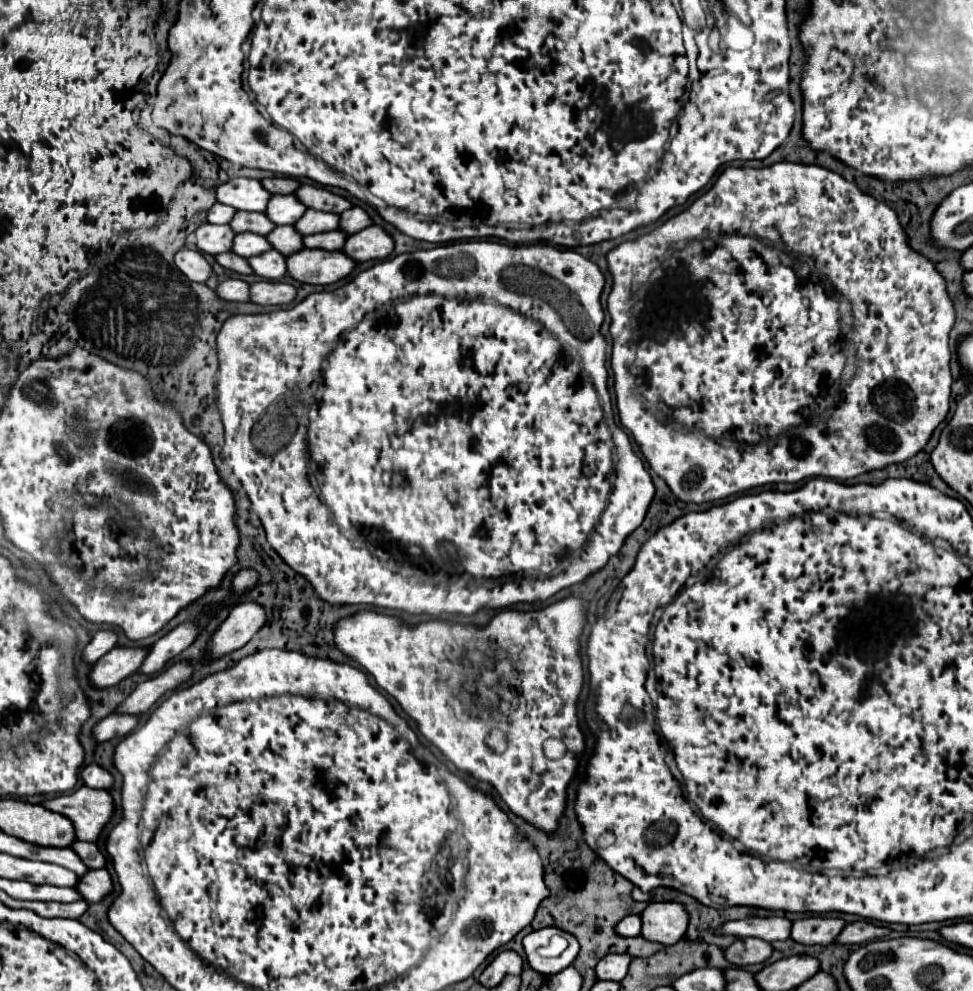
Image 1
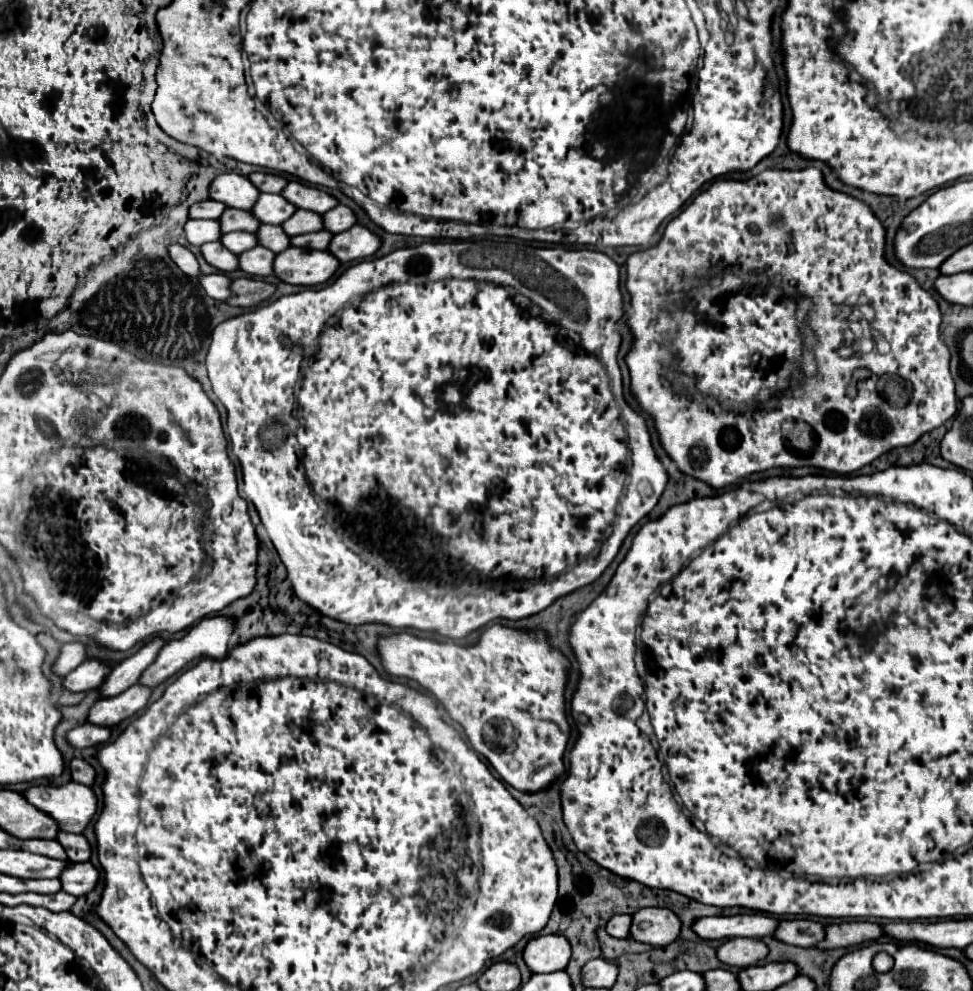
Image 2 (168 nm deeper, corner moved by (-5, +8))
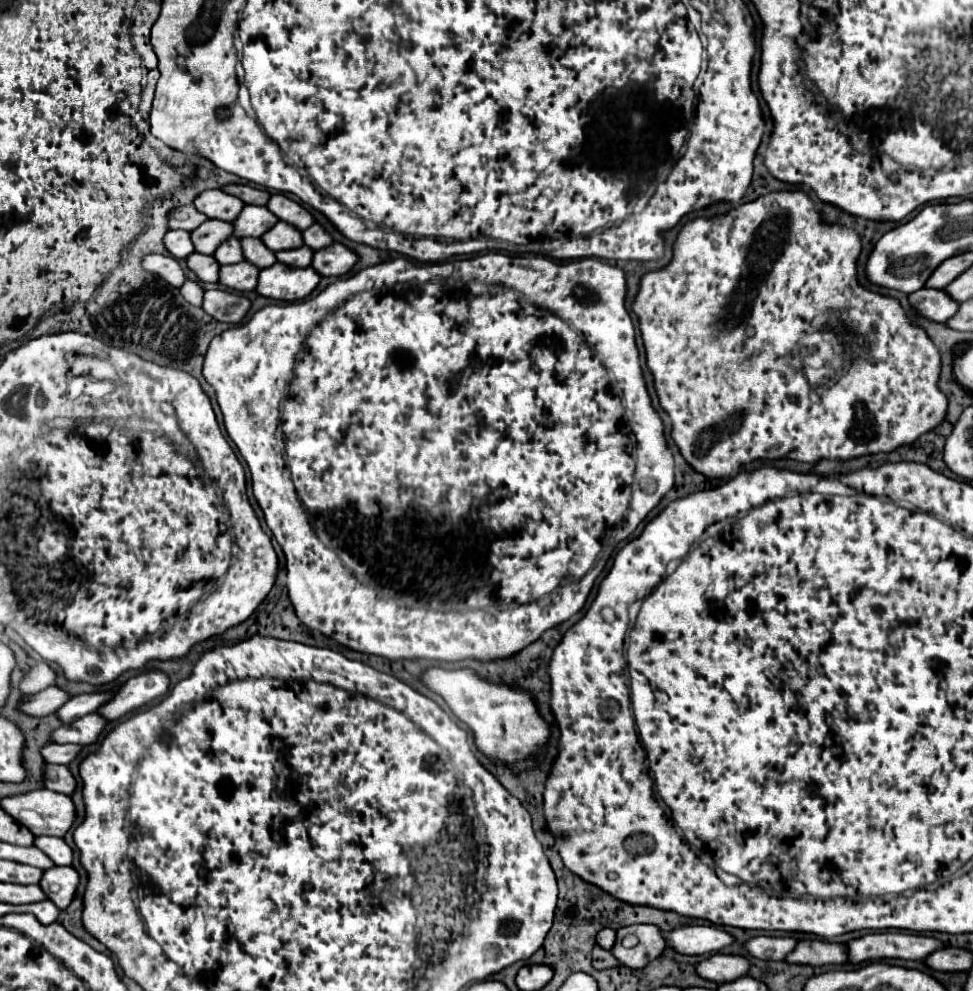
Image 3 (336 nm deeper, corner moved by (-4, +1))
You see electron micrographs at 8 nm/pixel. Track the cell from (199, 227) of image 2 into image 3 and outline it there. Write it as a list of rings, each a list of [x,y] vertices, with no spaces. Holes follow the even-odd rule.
[[[166,231],[164,247],[174,259],[186,259],[190,253],[194,253],[194,245],[190,245],[188,231]]]

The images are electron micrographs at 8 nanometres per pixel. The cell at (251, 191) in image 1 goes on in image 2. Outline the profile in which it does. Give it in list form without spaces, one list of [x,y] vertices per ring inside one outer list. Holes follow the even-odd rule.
[[[219,174],[211,182],[209,194],[213,200],[241,210],[251,210],[259,198],[259,190],[253,182],[241,174]]]

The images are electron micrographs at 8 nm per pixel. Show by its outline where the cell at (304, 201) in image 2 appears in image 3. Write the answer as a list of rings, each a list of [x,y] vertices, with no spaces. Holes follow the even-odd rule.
[[[272,193],[270,201],[266,203],[266,207],[280,219],[286,221],[288,225],[300,229],[308,229],[314,223],[314,217],[296,201],[284,197],[282,193]]]

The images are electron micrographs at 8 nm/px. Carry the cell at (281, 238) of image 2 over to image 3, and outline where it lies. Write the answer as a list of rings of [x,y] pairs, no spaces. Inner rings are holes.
[[[244,237],[240,239],[240,245],[242,245],[242,253],[244,253],[244,259],[252,265],[256,265],[258,269],[266,269],[270,265],[274,265],[274,253],[270,253],[270,249],[266,249],[266,245],[262,245],[260,239],[254,239],[254,237]]]

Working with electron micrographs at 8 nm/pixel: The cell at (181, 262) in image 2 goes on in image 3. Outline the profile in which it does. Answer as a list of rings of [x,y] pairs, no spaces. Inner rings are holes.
[[[146,255],[142,259],[142,269],[158,275],[170,287],[180,287],[186,281],[180,263],[174,261],[174,257],[170,257],[170,255]]]

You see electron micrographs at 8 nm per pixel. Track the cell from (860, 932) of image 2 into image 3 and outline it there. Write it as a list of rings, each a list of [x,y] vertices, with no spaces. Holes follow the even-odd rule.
[[[804,939],[786,955],[786,963],[810,967],[842,965],[846,963],[846,945],[828,943],[820,939]]]

